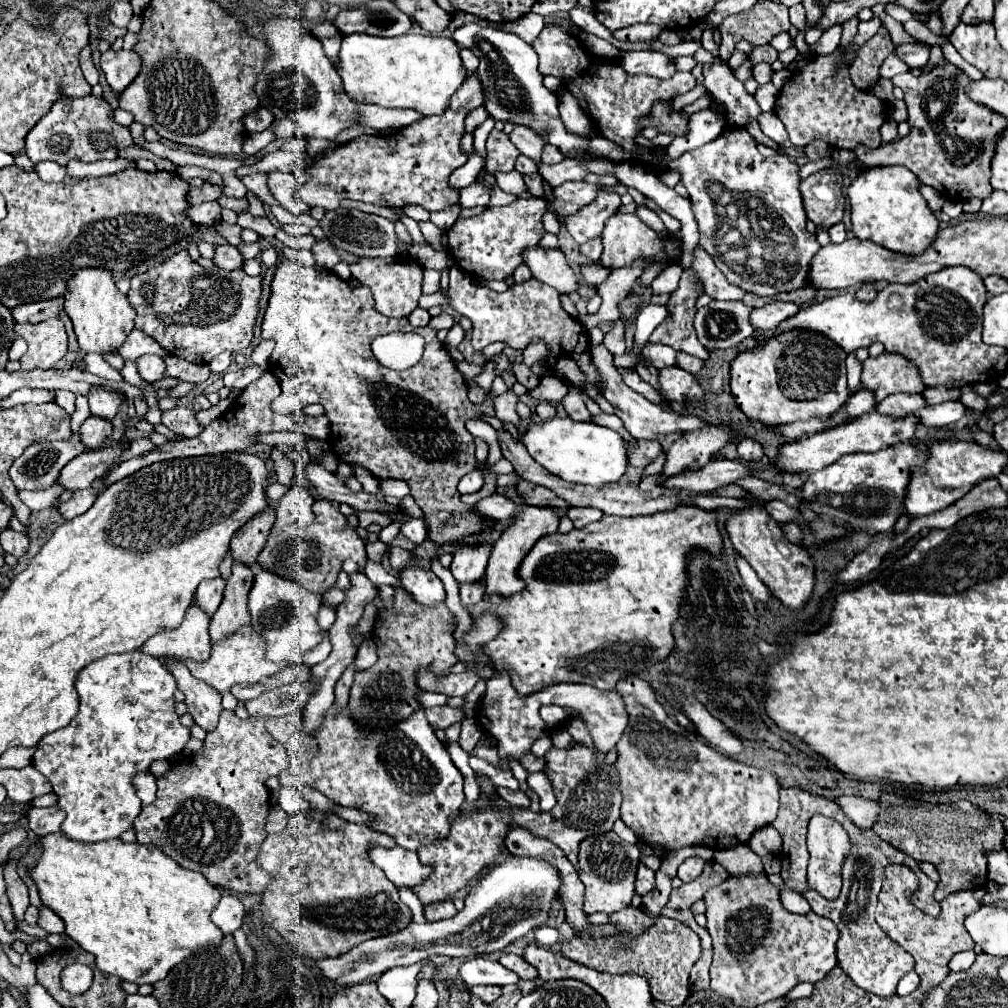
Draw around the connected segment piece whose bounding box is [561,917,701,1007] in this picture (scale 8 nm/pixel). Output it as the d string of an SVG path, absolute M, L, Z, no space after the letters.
M659 917L649 929L645 929L639 937L635 937L631 943L623 945L619 935L615 937L597 937L597 939L583 939L577 935L565 937L561 941L561 953L577 963L583 963L597 971L607 973L635 973L649 981L651 995L655 1001L661 1001L669 1007L681 1007L685 999L689 997L689 971L693 963L699 959L699 937L687 929L683 923Z

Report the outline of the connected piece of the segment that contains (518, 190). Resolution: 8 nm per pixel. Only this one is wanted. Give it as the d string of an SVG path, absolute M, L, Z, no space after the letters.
M511 171L509 175L507 173L497 173L495 175L497 179L497 185L505 191L505 193L513 193L513 195L525 195L525 183L523 183L523 177L517 173L517 171Z

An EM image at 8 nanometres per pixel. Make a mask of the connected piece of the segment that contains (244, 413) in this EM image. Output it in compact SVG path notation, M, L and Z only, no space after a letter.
M265 371L257 381L249 383L241 395L233 401L233 407L227 409L227 413L223 413L221 417L217 417L213 423L209 423L205 427L205 431L199 435L199 437L193 437L193 439L185 439L185 441L169 441L169 443L163 443L159 445L157 449L149 451L149 453L143 453L143 455L137 455L125 463L121 463L119 467L115 467L109 475L109 481L107 483L115 483L131 473L135 473L137 469L143 469L151 463L157 463L157 461L165 461L165 459L175 459L175 457L197 457L197 455L217 455L217 453L243 453L247 451L251 445L257 443L257 435L261 433L273 433L273 431L295 431L295 433L301 433L301 435L307 435L307 437L315 437L315 439L327 439L329 435L329 427L327 427L327 417L321 415L321 417L309 417L305 413L299 413L299 415L277 415L277 413L271 413L271 407L269 403L279 395L279 381L273 373Z

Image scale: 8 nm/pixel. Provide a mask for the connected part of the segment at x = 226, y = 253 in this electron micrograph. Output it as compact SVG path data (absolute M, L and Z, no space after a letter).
M217 245L215 247L215 255L213 255L213 263L217 265L217 267L221 267L221 269L229 269L229 271L233 271L233 269L241 269L241 265L243 265L243 255L239 253L239 249L237 247L233 247L233 245Z

